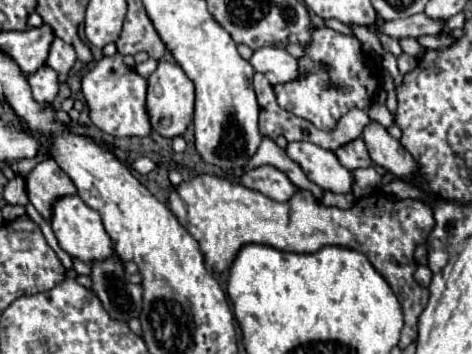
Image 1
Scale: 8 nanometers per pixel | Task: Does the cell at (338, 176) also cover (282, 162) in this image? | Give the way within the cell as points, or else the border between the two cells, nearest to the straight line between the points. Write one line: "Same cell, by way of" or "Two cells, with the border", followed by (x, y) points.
Two cells, with the border (285, 150), (285, 154), (293, 162), (300, 165), (306, 177), (325, 192)

